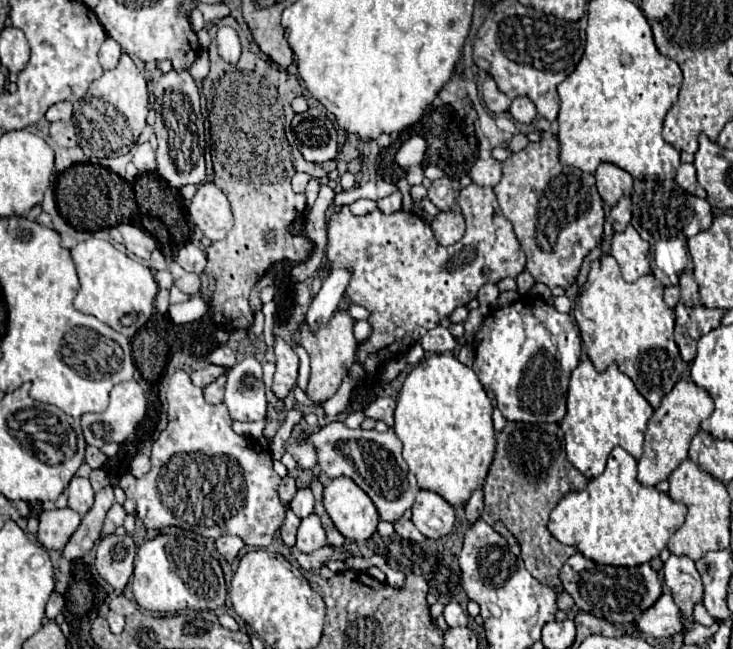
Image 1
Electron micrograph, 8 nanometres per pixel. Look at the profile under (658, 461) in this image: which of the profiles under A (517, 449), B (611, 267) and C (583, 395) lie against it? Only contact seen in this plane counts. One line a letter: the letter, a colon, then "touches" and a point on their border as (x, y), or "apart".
A: apart
B: touches (668, 392)
C: touches (644, 435)

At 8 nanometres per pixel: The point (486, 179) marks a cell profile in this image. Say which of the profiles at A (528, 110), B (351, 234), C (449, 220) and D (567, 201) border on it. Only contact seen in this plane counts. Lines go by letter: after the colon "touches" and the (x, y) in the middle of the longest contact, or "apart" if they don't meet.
A: apart
B: touches (481, 185)
C: apart
D: touches (501, 175)

